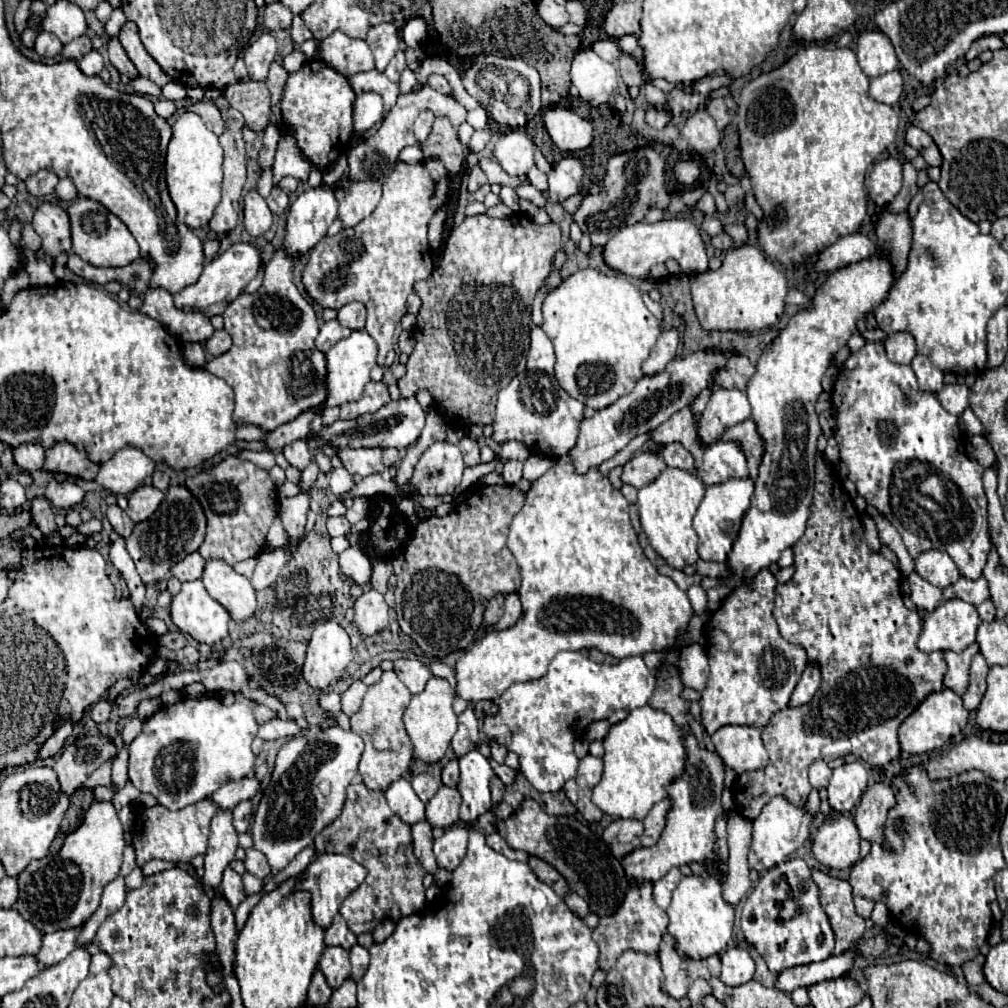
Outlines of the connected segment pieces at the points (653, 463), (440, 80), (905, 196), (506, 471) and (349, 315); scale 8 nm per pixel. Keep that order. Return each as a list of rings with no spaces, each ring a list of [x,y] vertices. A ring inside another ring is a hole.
[[[635,454],[631,460],[623,464],[621,482],[631,484],[635,488],[641,488],[649,482],[653,482],[661,470],[665,470],[667,464],[659,454]]]
[[[431,74],[427,84],[429,84],[433,90],[441,92],[441,94],[451,94],[451,86],[449,86],[449,82],[447,82],[443,76],[439,76],[439,74]]]
[[[905,160],[903,162],[903,188],[899,190],[897,198],[889,204],[889,212],[907,210],[907,206],[909,206],[909,202],[915,196],[917,190],[919,190],[917,188],[917,170],[915,170],[915,166],[909,160]]]
[[[507,460],[503,464],[501,478],[505,480],[505,484],[517,484],[521,480],[521,472],[523,472],[523,464],[519,460]]]
[[[351,302],[347,306],[343,306],[337,314],[337,320],[341,326],[349,328],[349,330],[363,330],[365,328],[365,306],[361,302]]]

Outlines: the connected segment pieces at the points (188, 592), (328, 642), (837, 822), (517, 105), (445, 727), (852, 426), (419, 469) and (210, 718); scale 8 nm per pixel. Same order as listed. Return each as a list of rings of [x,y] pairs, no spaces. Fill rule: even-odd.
[[[193,580],[193,582],[183,582],[181,592],[173,598],[171,604],[171,618],[177,624],[177,628],[185,634],[189,634],[191,638],[195,638],[201,644],[217,644],[221,642],[229,632],[227,632],[227,624],[231,620],[229,612],[209,596],[209,592],[205,590],[201,580]]]
[[[337,622],[317,624],[303,664],[303,678],[311,688],[325,690],[345,674],[345,668],[353,660],[353,648],[347,632]]]
[[[833,814],[813,840],[815,858],[829,868],[851,868],[859,858],[859,830],[851,816]]]
[[[479,56],[475,64],[465,72],[463,84],[467,92],[479,100],[479,104],[491,114],[491,118],[501,126],[511,126],[515,130],[523,130],[529,120],[541,108],[541,82],[539,72],[517,58],[501,58],[501,56]]]
[[[431,676],[423,692],[415,694],[403,714],[405,730],[415,746],[415,758],[425,762],[437,762],[445,756],[445,750],[457,730],[457,714],[453,712],[453,692],[445,678]]]
[[[867,342],[857,354],[851,354],[843,364],[833,386],[833,416],[837,422],[835,440],[841,460],[849,468],[849,480],[857,486],[857,494],[875,506],[901,534],[911,558],[927,550],[947,552],[959,568],[959,574],[977,580],[991,552],[987,534],[987,498],[983,494],[983,466],[969,460],[963,446],[963,434],[957,426],[957,416],[943,410],[937,396],[923,392],[917,386],[911,366],[901,366],[885,356],[881,342]],[[935,474],[941,486],[933,494],[923,494],[927,478]]]
[[[435,442],[419,458],[411,482],[421,494],[455,494],[459,492],[463,470],[465,464],[459,446]]]
[[[235,694],[235,704],[225,706],[217,696],[207,696],[199,700],[183,698],[173,706],[157,710],[151,718],[143,722],[141,734],[129,746],[129,782],[139,792],[149,792],[167,810],[181,810],[187,804],[209,798],[223,782],[241,780],[253,774],[255,754],[251,752],[251,742],[257,734],[257,722],[253,718],[255,702],[247,700],[243,694]]]

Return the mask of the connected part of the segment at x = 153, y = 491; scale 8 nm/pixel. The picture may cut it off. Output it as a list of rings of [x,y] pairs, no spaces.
[[[139,486],[127,498],[129,498],[127,514],[137,524],[141,520],[147,520],[159,508],[161,500],[165,498],[165,492],[157,490],[155,486]]]

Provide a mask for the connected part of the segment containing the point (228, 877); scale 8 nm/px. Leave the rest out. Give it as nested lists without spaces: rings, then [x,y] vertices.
[[[225,868],[223,872],[223,880],[221,880],[221,886],[219,886],[223,898],[231,904],[231,908],[235,910],[243,900],[245,900],[245,894],[243,894],[243,882],[241,882],[241,876],[233,870],[233,868]]]

